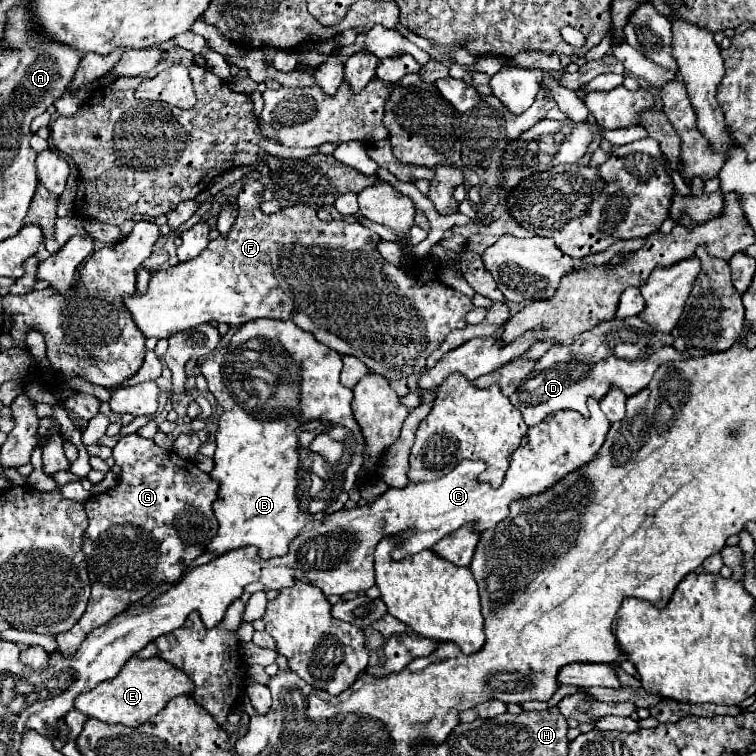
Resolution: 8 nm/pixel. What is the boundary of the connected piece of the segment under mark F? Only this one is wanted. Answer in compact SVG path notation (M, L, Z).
M247 181L237 197L237 219L227 235L227 239L223 237L217 237L213 239L207 249L195 257L193 261L187 261L187 263L179 263L175 267L169 267L169 269L163 269L163 271L157 271L151 275L151 281L149 281L149 287L145 293L135 293L135 295L125 295L123 297L123 305L125 309L131 313L135 325L139 327L139 331L145 335L145 339L149 337L155 337L155 339L169 339L171 335L175 333L183 333L187 329L193 329L197 325L203 325L203 323L209 323L209 321L217 321L217 323L225 323L225 325L243 325L247 321L253 321L253 319L259 319L259 317L265 317L265 319L291 319L295 321L301 329L309 331L315 335L317 341L329 345L331 349L335 349L337 353L341 355L355 355L357 359L361 359L373 373L379 373L383 377L387 377L389 381L391 379L405 379L413 373L419 373L423 367L425 367L425 359L443 343L443 339L447 337L447 333L451 333L453 329L463 329L467 325L465 321L465 315L473 309L473 303L471 303L471 297L465 297L463 293L443 285L439 279L437 279L437 263L431 259L431 257L425 257L421 261L417 261L417 271L409 273L409 271L403 271L399 267L393 267L389 265L381 253L377 251L375 247L375 241L379 239L377 233L369 231L367 227L363 227L361 223L345 223L345 221L321 221L317 217L317 211L309 205L293 205L293 207L285 207L273 215L263 215L261 209L259 209L259 191L263 189L261 181Z

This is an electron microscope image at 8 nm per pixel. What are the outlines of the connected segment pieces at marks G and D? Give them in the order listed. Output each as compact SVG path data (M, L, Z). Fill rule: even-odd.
M137 433L119 439L119 443L113 447L113 459L121 467L119 485L105 493L89 497L85 503L89 527L83 533L83 553L87 557L91 601L87 605L87 611L79 619L79 625L57 637L57 649L67 657L79 649L83 639L93 629L107 625L107 621L123 613L127 605L145 597L151 589L165 581L177 581L185 567L207 549L209 541L217 533L217 519L211 505L217 499L219 485L211 481L209 475L203 473L193 461L181 459L175 451L163 451L153 439L139 437Z
M611 319L611 321L603 321L603 325L595 325L595 329L589 329L585 333L581 333L571 345L553 345L535 365L531 377L527 377L517 389L515 393L509 397L511 403L515 403L515 407L519 407L523 421L533 427L537 425L545 415L555 413L559 409L575 409L581 415L589 415L587 411L587 397L597 397L601 399L611 385L619 385L623 389L625 395L637 393L643 387L649 385L655 369L661 363L669 363L669 361L677 361L683 359L673 347L663 345L659 341L647 341L647 345L651 345L651 353L645 353L643 357L637 357L633 361L629 359L621 359L613 353L615 343L619 343L619 331L623 329L623 321L621 319ZM575 369L585 369L585 373L575 379Z

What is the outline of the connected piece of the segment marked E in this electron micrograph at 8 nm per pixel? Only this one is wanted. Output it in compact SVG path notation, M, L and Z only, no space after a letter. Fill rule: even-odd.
M131 657L131 661L127 661L127 665L123 665L123 669L119 671L119 677L103 681L95 689L79 695L75 699L75 709L107 725L121 723L127 727L139 727L153 715L157 715L167 705L169 699L177 695L189 695L191 687L193 687L191 679L187 679L183 671L169 665L167 661L157 657L151 659Z

